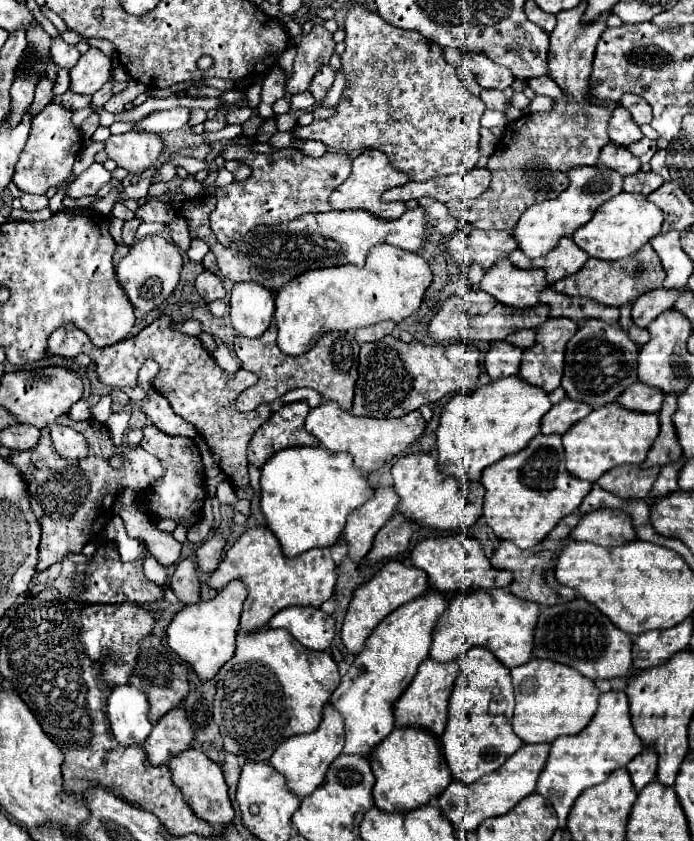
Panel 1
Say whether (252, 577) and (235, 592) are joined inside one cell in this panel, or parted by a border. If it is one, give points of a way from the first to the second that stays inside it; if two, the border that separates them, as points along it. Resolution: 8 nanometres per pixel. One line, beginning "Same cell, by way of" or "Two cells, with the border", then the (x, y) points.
Two cells, with the border (219, 591), (231, 580), (236, 579), (241, 579), (247, 587), (248, 596), (242, 607), (238, 633)

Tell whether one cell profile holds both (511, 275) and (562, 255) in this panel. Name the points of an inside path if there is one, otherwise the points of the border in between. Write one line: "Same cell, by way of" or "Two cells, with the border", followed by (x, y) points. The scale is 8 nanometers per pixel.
Two cells, with the border (508, 255), (509, 262), (511, 262), (513, 266), (517, 266), (517, 268), (522, 268), (525, 270), (542, 269), (542, 271), (545, 271), (548, 285)

